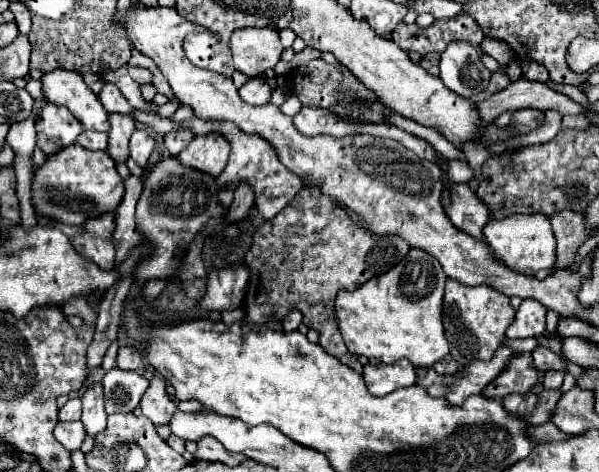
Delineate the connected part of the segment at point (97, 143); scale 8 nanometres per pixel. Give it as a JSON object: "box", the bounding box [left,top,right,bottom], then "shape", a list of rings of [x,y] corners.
{"box":[77,130,107,150],"shape":[[[85,130],[77,138],[77,144],[87,148],[87,150],[105,150],[107,148],[107,134],[105,132],[89,132],[89,130]]]}

